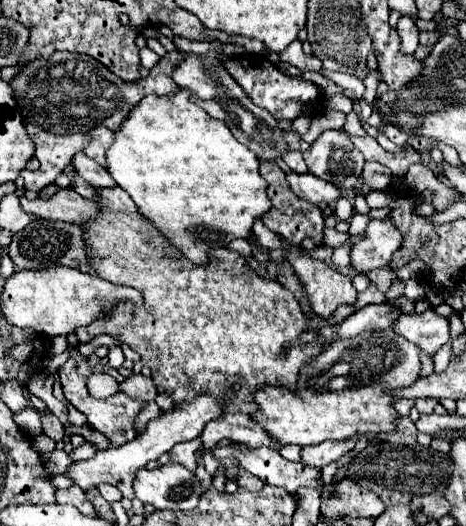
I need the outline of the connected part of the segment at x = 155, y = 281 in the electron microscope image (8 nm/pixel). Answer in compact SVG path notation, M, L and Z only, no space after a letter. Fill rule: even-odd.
M111 187L97 193L99 203L105 211L101 219L83 225L87 233L87 259L99 277L141 291L145 297L145 305L133 307L131 303L123 303L113 315L107 315L107 319L93 323L89 329L93 329L95 333L107 331L111 337L127 343L133 351L137 351L141 355L141 363L151 369L151 379L155 381L157 391L169 395L175 407L195 399L197 395L211 395L215 399L221 399L227 391L239 385L239 391L233 397L225 399L225 413L245 413L253 417L259 411L259 405L255 401L255 393L259 389L273 385L297 391L297 375L301 367L305 363L313 363L331 345L321 339L317 339L317 343L299 343L297 339L301 337L301 333L317 333L325 325L339 325L355 312L352 305L344 305L338 307L329 319L305 315L291 291L287 291L277 281L261 279L249 269L249 265L237 251L227 247L213 249L207 267L193 265L177 253L169 239L165 239L165 235L161 235L161 231L157 231L157 227L153 227L149 219L141 219L137 205L121 187ZM283 343L289 343L289 351L283 349Z

